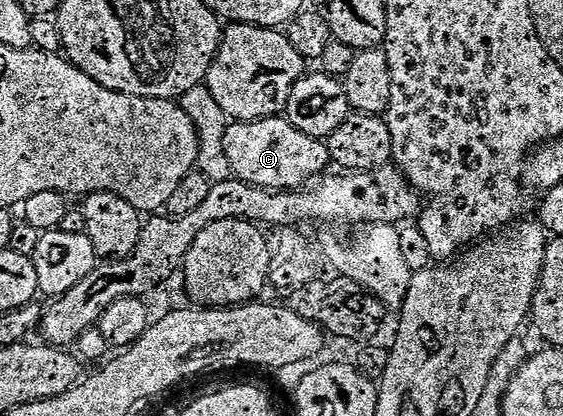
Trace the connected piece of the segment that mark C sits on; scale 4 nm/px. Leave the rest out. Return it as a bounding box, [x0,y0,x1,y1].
[224,115,331,192]

